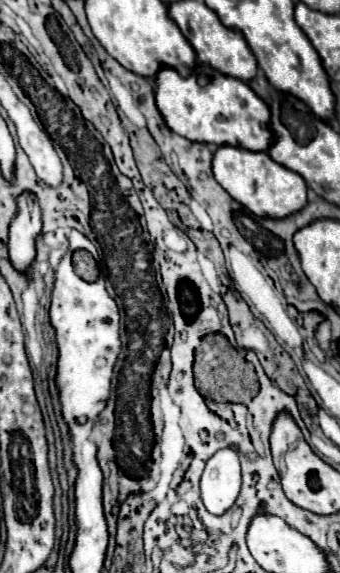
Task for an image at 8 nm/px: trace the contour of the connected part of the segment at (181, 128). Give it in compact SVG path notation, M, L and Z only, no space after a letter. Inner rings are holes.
M197 63L189 77L181 77L173 67L161 67L155 75L155 103L167 127L199 143L233 145L249 151L267 151L271 143L269 109L253 89L235 77Z

